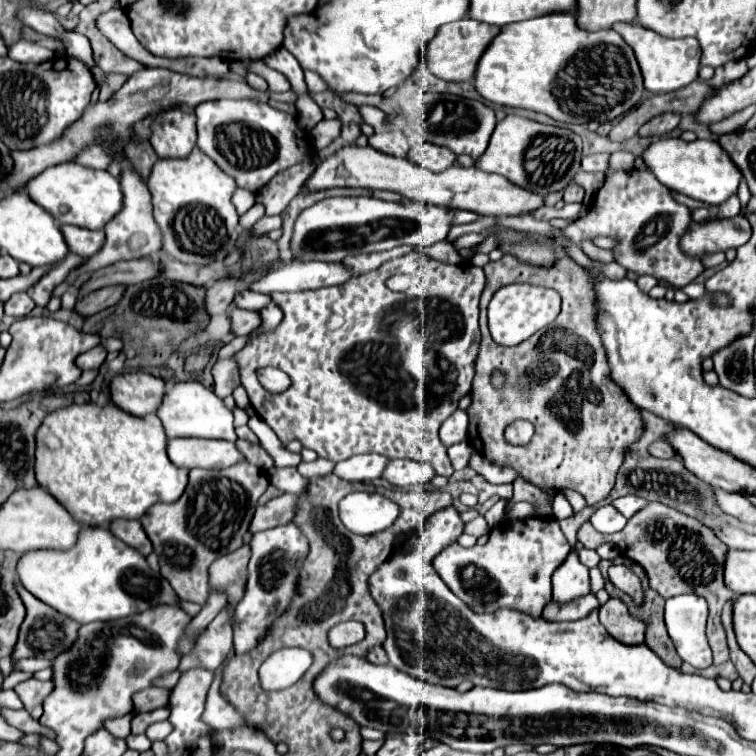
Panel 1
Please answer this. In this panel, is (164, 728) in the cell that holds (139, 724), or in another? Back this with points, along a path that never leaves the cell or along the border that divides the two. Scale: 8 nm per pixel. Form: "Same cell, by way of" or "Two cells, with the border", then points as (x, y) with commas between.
Two cells, with the border (145, 734), (145, 731), (148, 729), (148, 726), (151, 726), (156, 722), (161, 722), (168, 719)

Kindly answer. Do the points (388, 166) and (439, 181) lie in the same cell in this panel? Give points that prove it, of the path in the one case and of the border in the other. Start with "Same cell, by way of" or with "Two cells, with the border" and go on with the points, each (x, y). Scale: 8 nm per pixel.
Same cell, by way of (414, 175)

